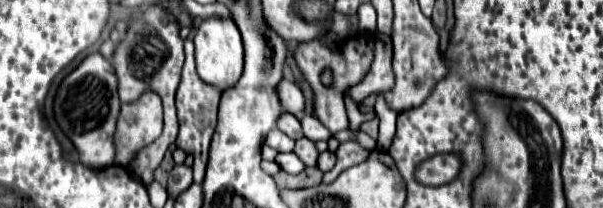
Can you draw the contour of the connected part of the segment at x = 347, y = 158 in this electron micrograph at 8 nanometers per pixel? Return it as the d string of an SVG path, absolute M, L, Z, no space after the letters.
M348 139L340 143L340 147L336 149L336 165L332 171L324 173L324 183L332 183L340 171L352 165L358 165L360 161L366 161L368 155L370 155L370 149L364 149L356 139Z

